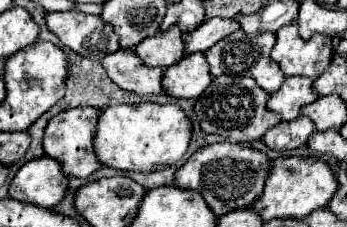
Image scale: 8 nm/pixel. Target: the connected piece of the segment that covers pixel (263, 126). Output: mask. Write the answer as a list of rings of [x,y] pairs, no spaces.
[[[220,76],[210,82],[210,86],[202,92],[198,98],[194,112],[200,118],[200,126],[208,134],[220,134],[228,138],[230,142],[248,144],[252,140],[260,140],[268,128],[276,126],[280,122],[280,116],[276,112],[270,112],[266,108],[268,94],[256,84],[254,78],[248,76]]]

